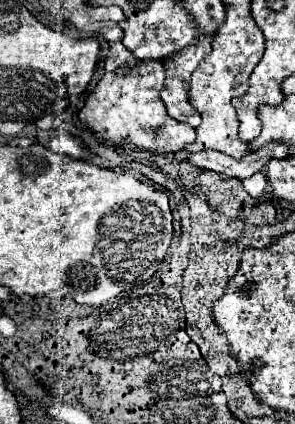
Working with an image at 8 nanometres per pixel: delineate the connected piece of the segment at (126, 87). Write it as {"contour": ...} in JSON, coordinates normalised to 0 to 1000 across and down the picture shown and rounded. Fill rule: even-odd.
{"contour":[[[478,144],[451,172],[356,172],[268,262],[268,281],[329,323],[376,337],[451,337],[519,361],[614,356],[614,342],[661,333],[661,304],[566,271],[559,243],[539,229],[553,196],[559,160],[546,144]]]}

